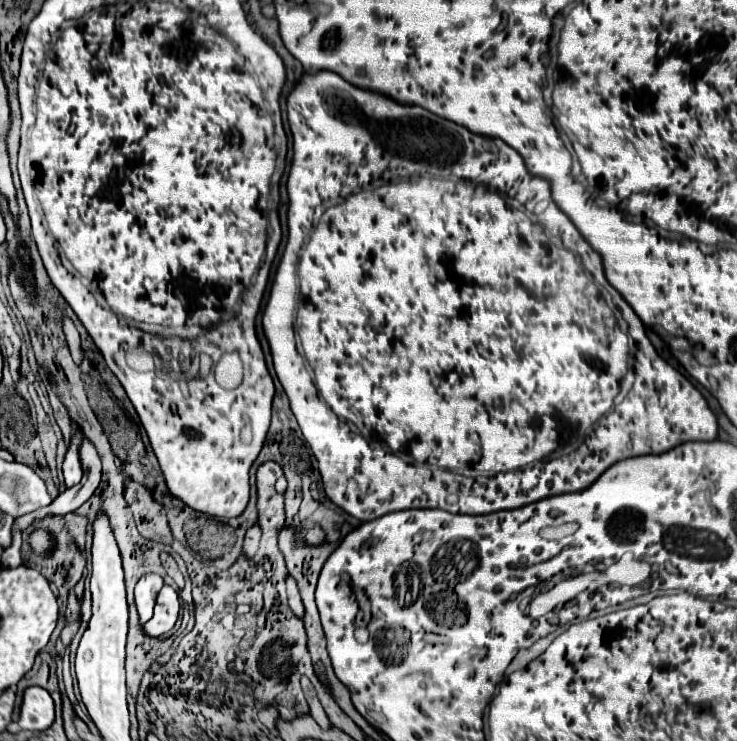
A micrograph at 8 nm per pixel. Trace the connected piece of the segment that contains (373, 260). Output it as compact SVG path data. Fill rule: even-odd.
M331 71L305 75L291 91L287 111L293 133L293 163L287 181L289 239L263 313L263 329L271 347L277 377L291 401L303 437L319 461L325 493L337 507L359 521L373 521L403 509L443 509L449 513L485 515L517 509L551 495L583 491L595 483L607 467L621 459L663 453L685 441L711 441L717 437L717 419L707 401L677 369L655 353L653 345L643 337L643 323L639 317L625 317L629 323L629 335L633 335L637 345L633 361L635 382L627 399L613 409L613 397L627 371L627 335L619 329L611 306L595 292L595 283L589 281L593 273L589 273L585 265L581 265L581 257L577 257L577 253L589 253L593 249L575 235L577 229L569 227L569 217L553 203L549 181L533 177L515 149L501 139L473 135L469 129L439 119L423 107L399 105L381 93L359 89ZM443 157L453 157L455 161L445 165L441 163ZM296 314L302 314L301 323L304 321L304 326L309 327L299 329ZM571 429L589 435L579 449L565 455L561 445L571 439Z

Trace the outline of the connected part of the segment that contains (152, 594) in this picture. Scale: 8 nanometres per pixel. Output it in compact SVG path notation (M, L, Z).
M147 573L139 579L139 583L135 587L135 605L137 605L137 613L139 613L139 625L145 625L151 619L155 599L157 599L157 593L161 587L163 587L163 579L157 573Z

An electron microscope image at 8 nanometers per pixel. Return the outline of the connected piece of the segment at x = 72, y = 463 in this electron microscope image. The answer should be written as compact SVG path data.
M75 429L75 437L67 449L65 461L63 461L63 477L65 477L65 487L73 487L81 481L83 471L81 471L81 463L79 463L79 455L77 455L77 445L81 443L81 433L79 429Z

